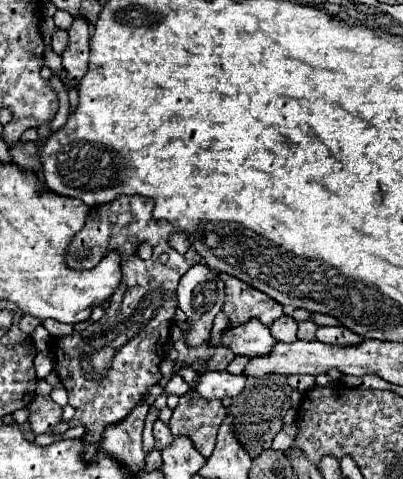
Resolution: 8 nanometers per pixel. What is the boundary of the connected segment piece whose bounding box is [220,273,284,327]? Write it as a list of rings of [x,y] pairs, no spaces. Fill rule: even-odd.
[[[222,273],[220,279],[226,285],[226,299],[224,299],[224,313],[230,317],[232,325],[246,323],[250,319],[262,321],[266,327],[270,327],[284,311],[280,303],[274,303],[266,293],[250,287],[248,283]]]

